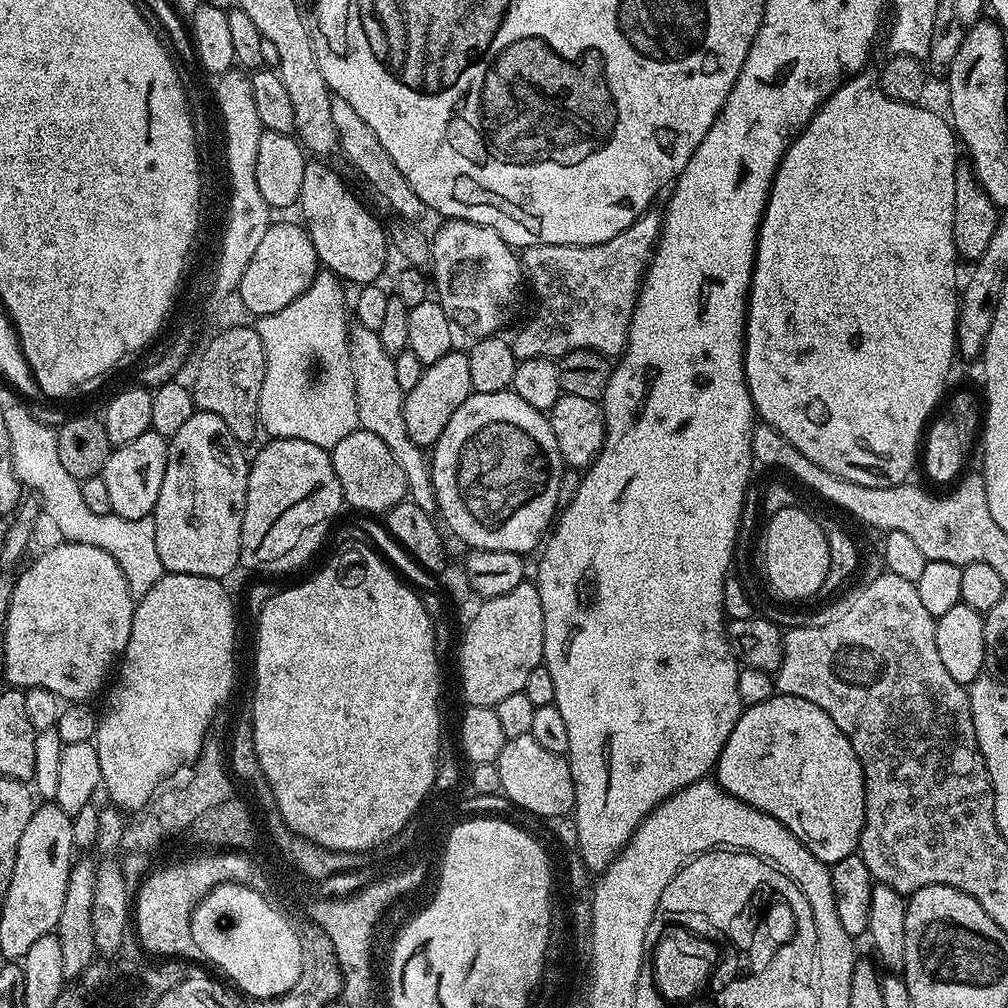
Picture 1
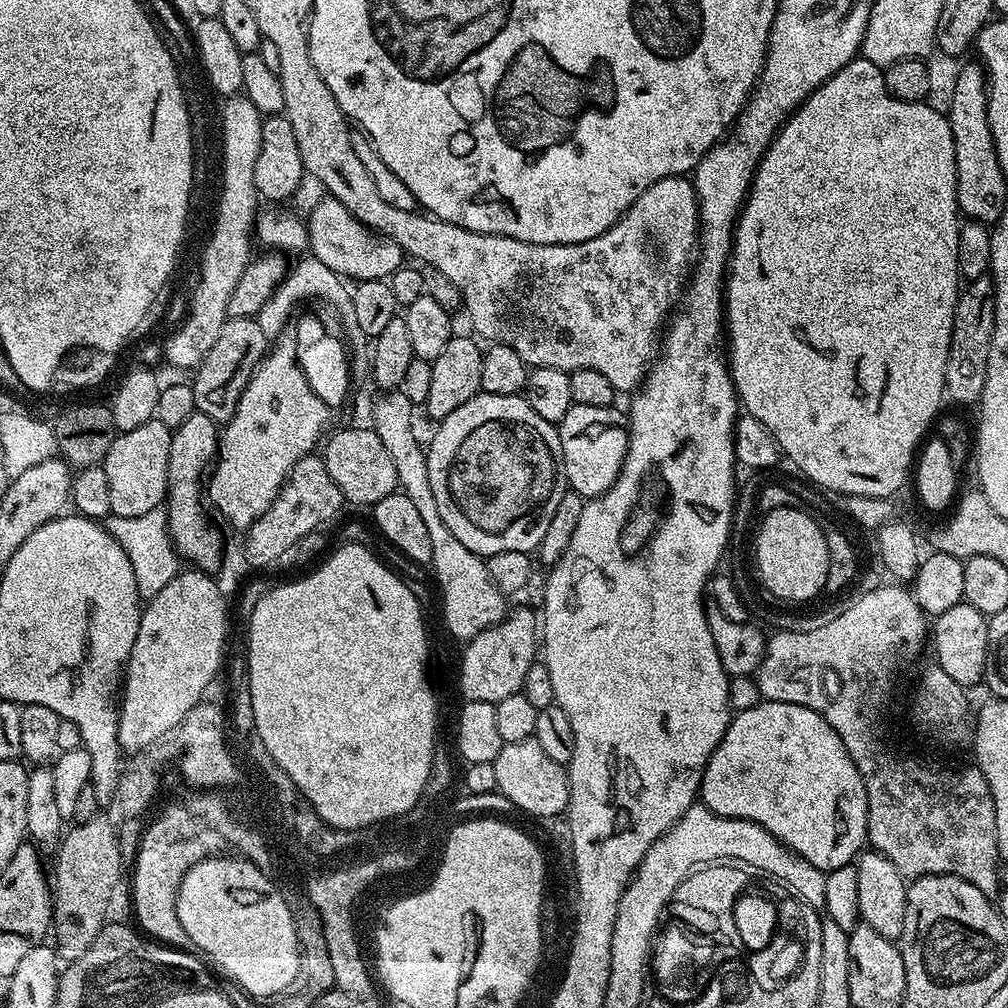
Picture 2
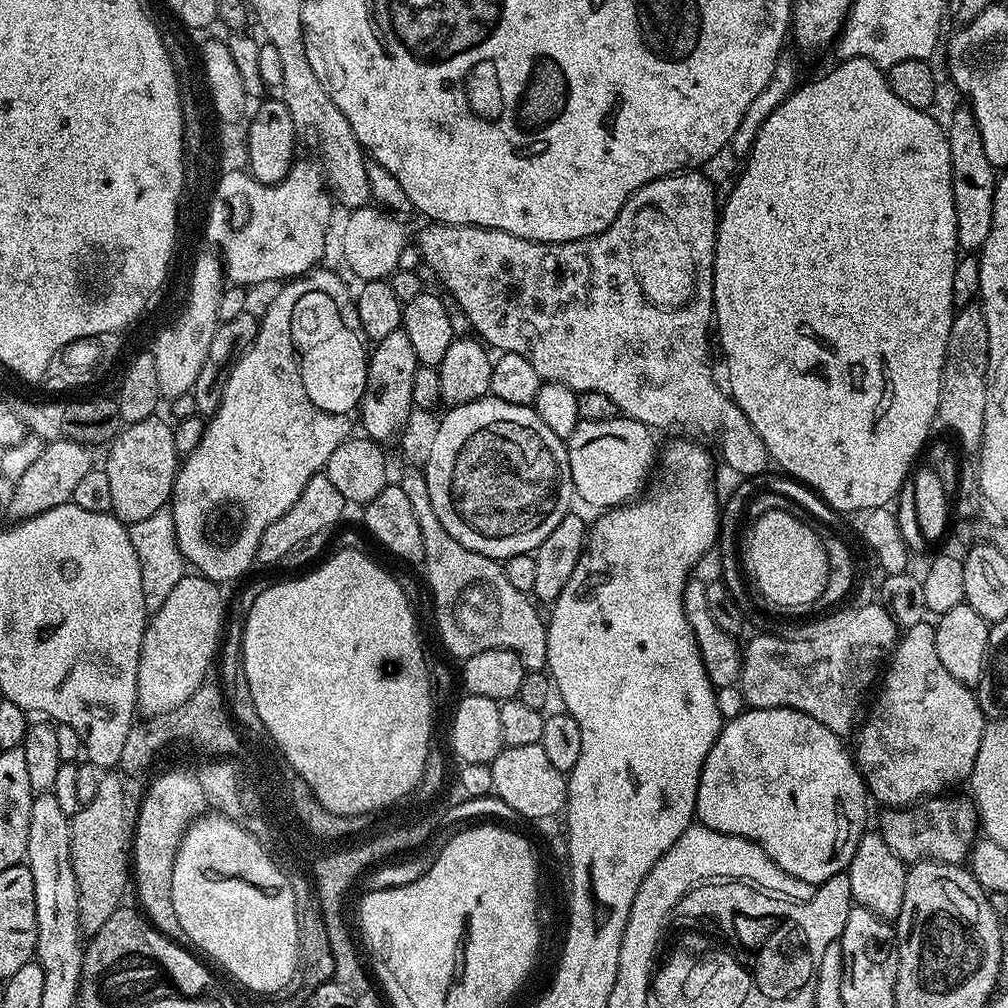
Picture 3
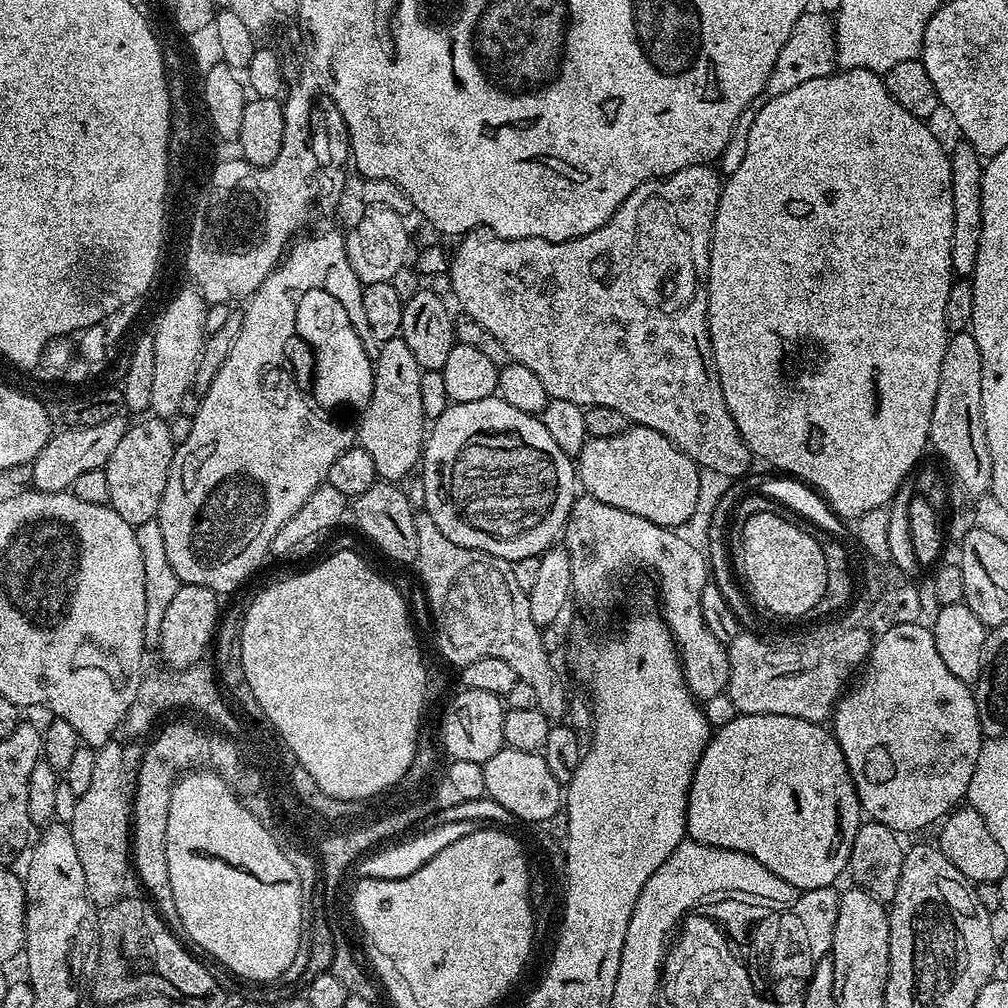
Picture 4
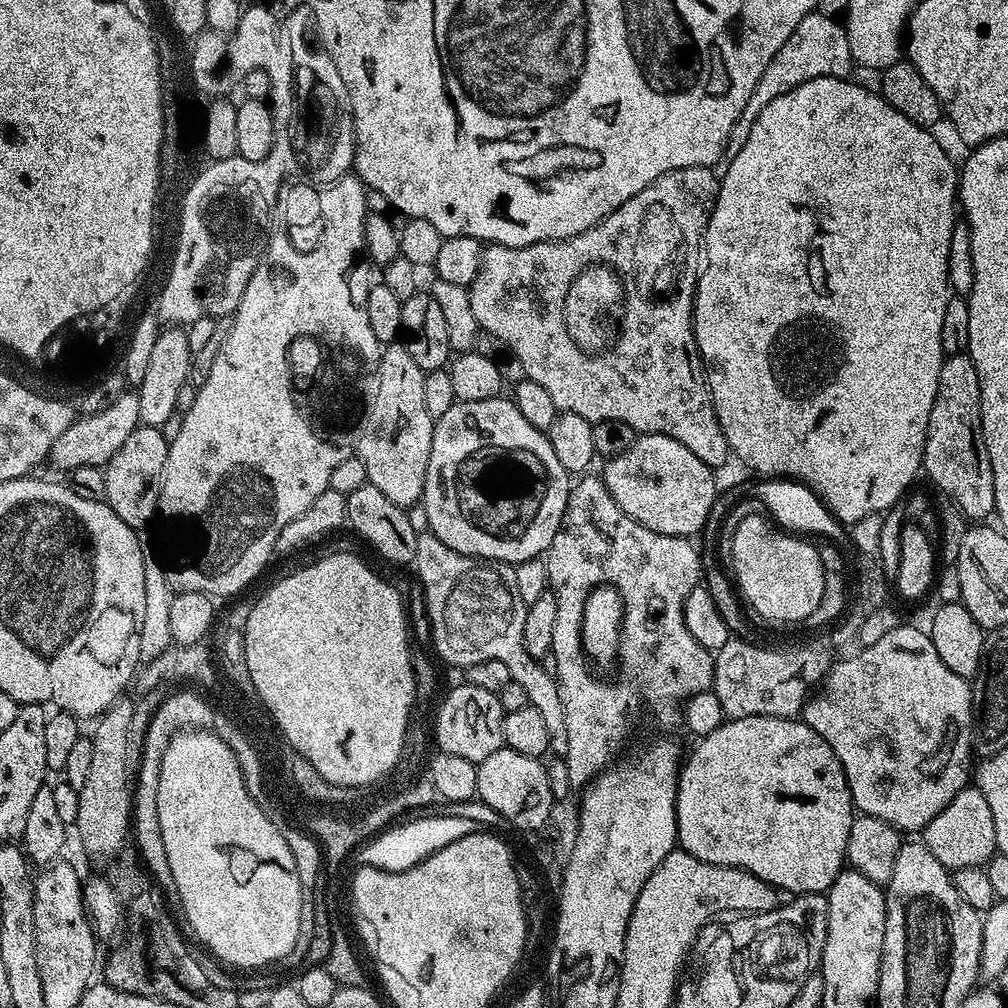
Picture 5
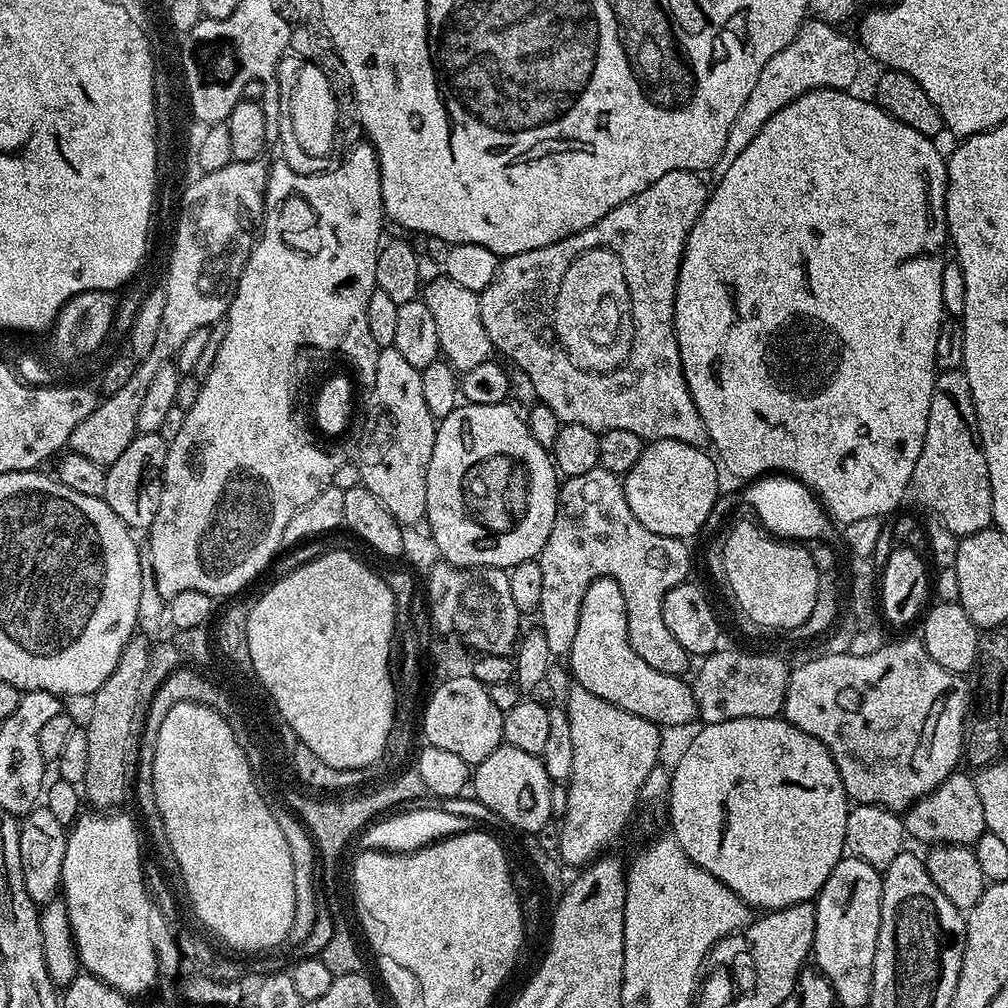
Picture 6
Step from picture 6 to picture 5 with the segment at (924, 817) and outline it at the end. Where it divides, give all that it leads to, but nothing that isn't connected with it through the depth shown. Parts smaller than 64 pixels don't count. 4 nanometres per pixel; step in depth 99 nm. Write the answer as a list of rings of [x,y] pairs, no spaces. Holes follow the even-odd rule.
[[[964,788],[922,830],[922,843],[942,862],[942,866],[949,870],[957,868],[984,868],[993,856],[997,855],[998,849],[994,838],[994,814],[990,814],[990,805],[986,798],[975,788]]]

